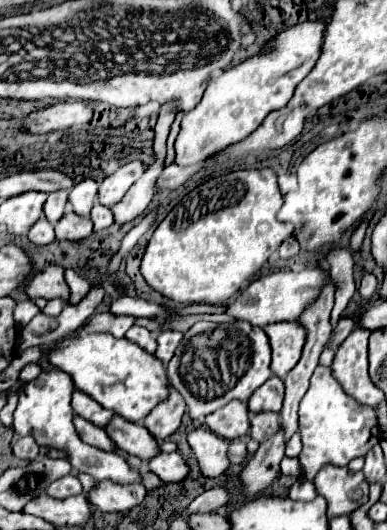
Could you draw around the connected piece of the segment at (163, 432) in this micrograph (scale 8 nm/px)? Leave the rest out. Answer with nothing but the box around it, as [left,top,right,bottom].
[143,389,185,441]

